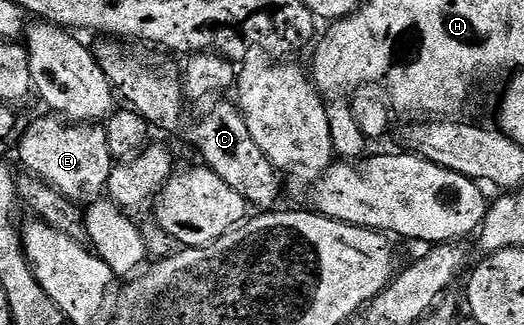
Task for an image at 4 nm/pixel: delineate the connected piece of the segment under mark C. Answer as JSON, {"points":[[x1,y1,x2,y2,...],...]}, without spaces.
{"points":[[233,102,216,104,211,109,210,115,204,116,195,125,194,147,206,158,203,159,205,166,210,167,236,193,240,193,240,197,244,197,251,208,270,209,277,204,274,202,282,195,282,183,278,180,280,172,277,167,272,165,272,161,268,161,268,157,264,157,260,145,256,145,256,141,252,141,252,133,248,133,248,125,244,121,242,112,238,110]]}

